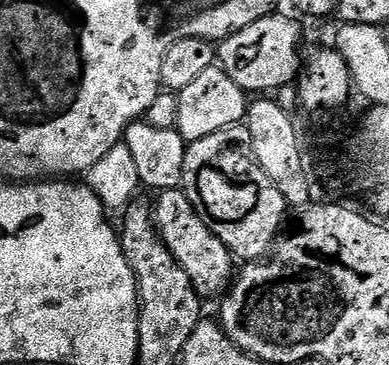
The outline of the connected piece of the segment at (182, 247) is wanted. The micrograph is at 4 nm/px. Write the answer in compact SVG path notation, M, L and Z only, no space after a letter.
M182 187L170 188L158 193L154 198L156 199L153 200L155 229L158 230L165 246L173 254L173 258L177 258L177 262L181 262L181 270L185 270L185 274L189 274L200 297L208 298L207 296L215 295L218 297L220 294L226 293L233 279L233 268L231 272L233 257L225 246L225 242L221 242L221 238L217 238L217 234L213 234L213 230L209 230L207 221L197 214L197 210L193 210Z

